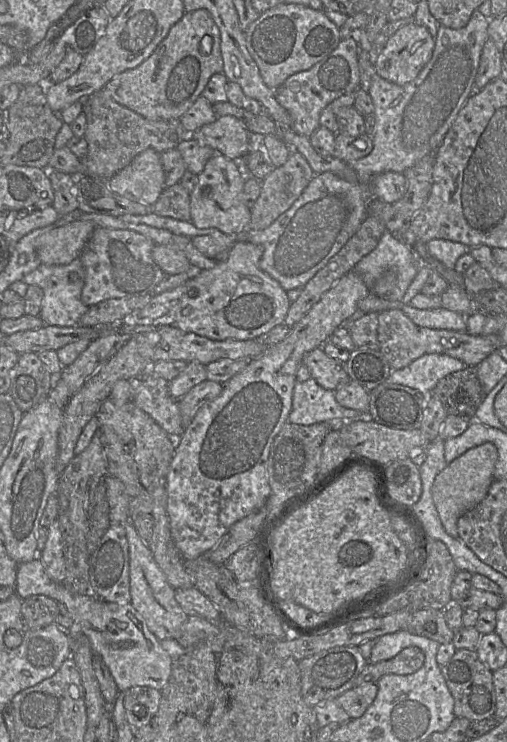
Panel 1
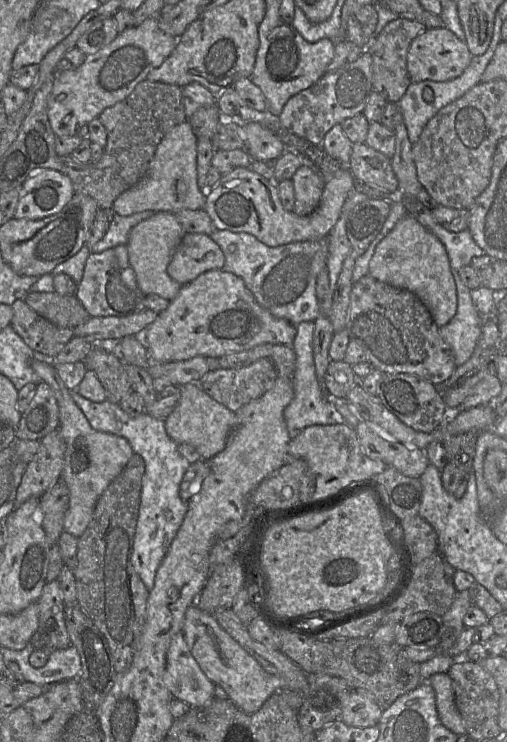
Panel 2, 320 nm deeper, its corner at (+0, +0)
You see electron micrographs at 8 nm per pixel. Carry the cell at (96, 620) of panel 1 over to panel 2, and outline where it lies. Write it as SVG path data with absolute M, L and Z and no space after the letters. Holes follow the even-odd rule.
M181 632L172 637L167 650L163 682L175 699L190 707L202 707L216 697L215 684L200 668Z

